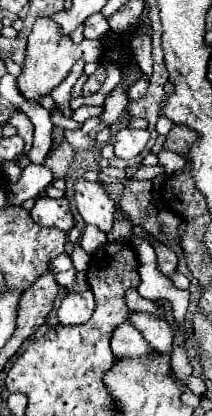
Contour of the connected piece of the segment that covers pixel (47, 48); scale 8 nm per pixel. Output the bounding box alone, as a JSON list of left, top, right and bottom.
[17,18,103,102]

